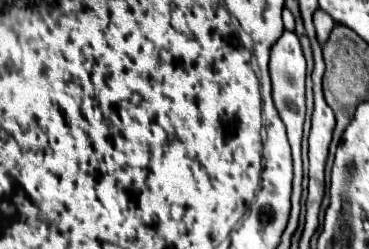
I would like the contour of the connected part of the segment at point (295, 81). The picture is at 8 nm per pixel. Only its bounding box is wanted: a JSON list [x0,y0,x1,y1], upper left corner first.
[270,30,306,218]

